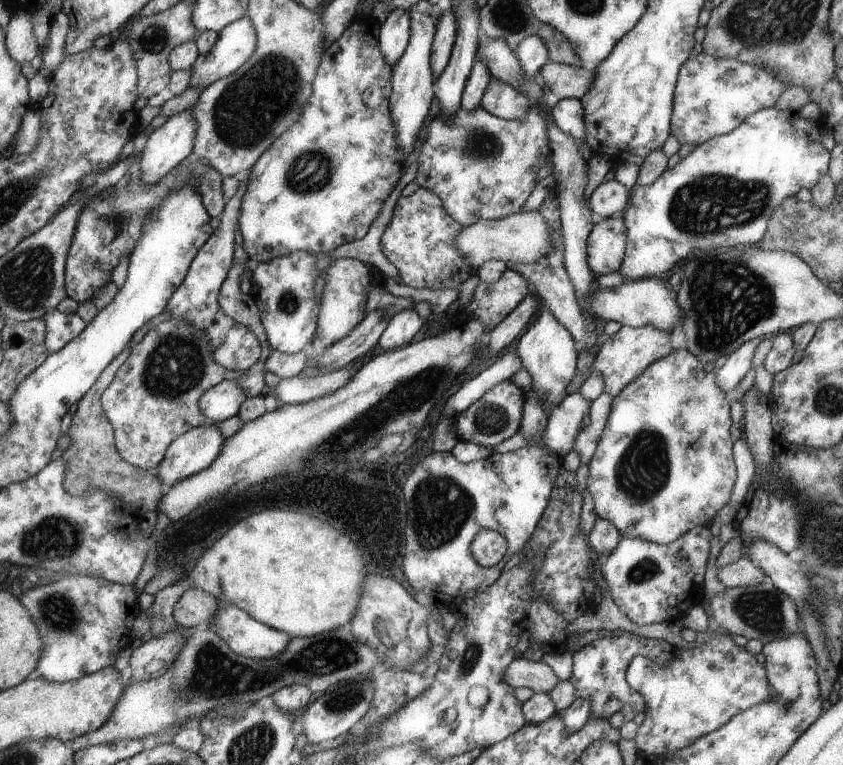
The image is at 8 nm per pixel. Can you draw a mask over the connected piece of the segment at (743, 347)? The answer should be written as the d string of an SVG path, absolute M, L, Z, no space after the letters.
M763 335L754 337L744 344L741 344L730 356L720 369L715 370L717 385L721 386L725 392L737 388L738 384L750 368L753 367L753 358L757 346L762 342Z

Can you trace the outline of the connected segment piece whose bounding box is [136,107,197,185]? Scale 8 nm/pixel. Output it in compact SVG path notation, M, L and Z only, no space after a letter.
M192 107L168 117L166 122L149 135L142 161L136 166L143 176L141 181L145 185L157 183L166 173L170 173L179 162L193 152L197 140L197 120Z

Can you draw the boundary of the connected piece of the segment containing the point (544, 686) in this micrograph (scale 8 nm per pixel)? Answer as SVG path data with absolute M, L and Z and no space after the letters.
M523 658L512 661L504 676L510 686L527 686L534 693L548 693L561 681L546 663Z

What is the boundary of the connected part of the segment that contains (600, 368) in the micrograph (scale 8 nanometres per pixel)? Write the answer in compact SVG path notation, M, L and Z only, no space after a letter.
M646 325L641 327L621 326L617 333L600 346L590 368L584 375L575 374L573 382L569 385L568 392L578 392L582 382L590 373L600 373L605 380L605 392L610 396L618 396L632 381L640 378L652 364L659 359L667 357L675 350L670 337L672 332L660 330L658 327Z

